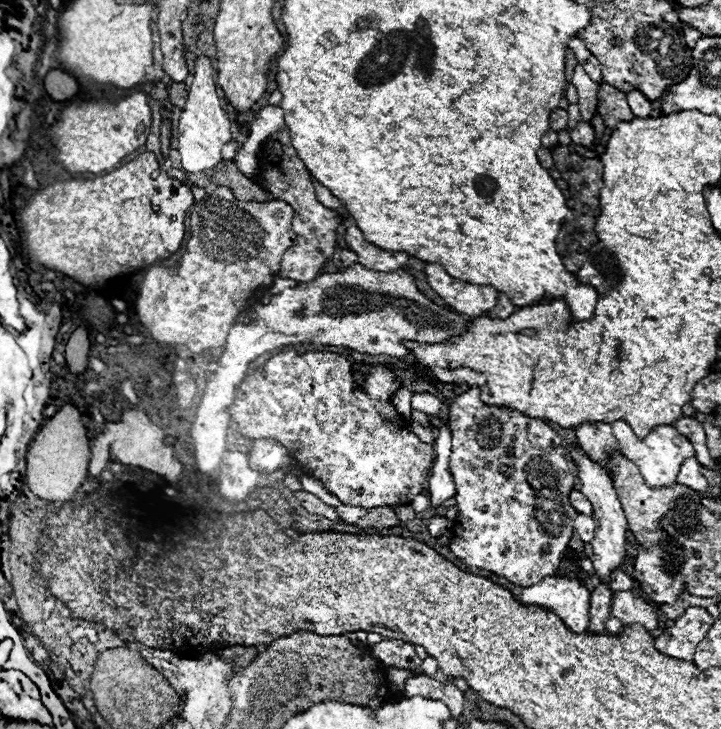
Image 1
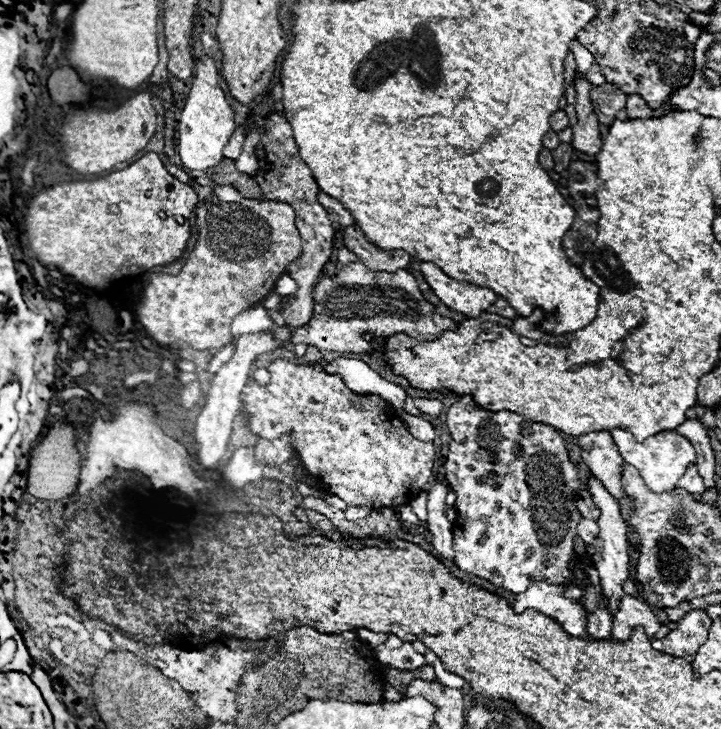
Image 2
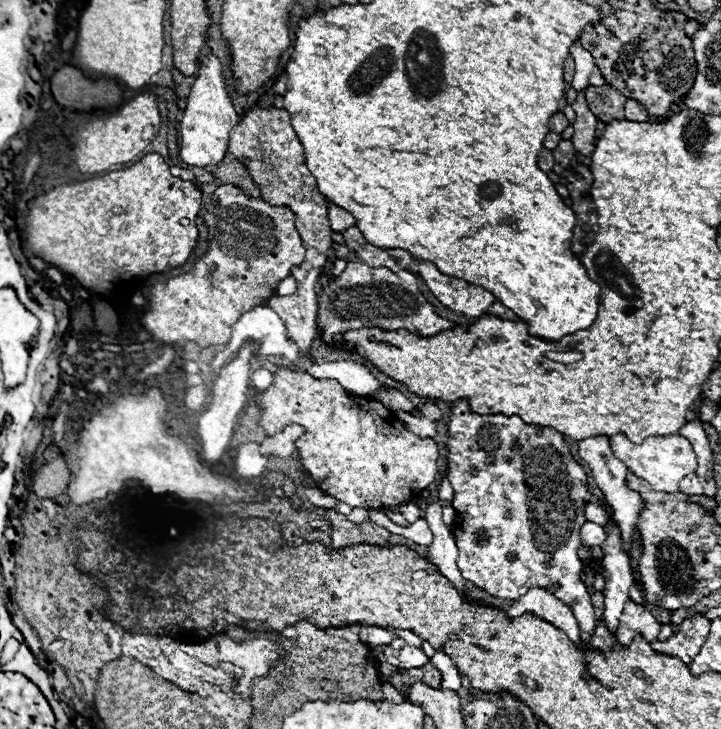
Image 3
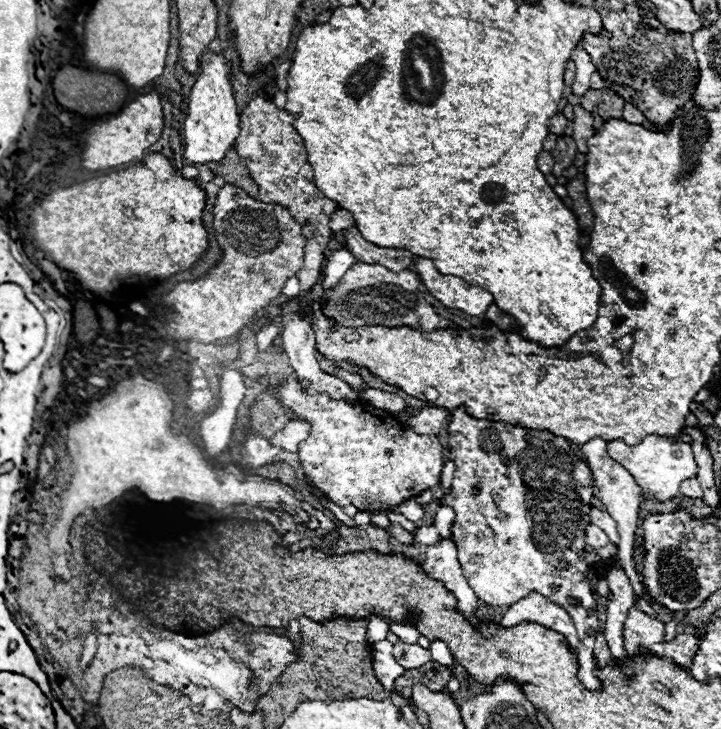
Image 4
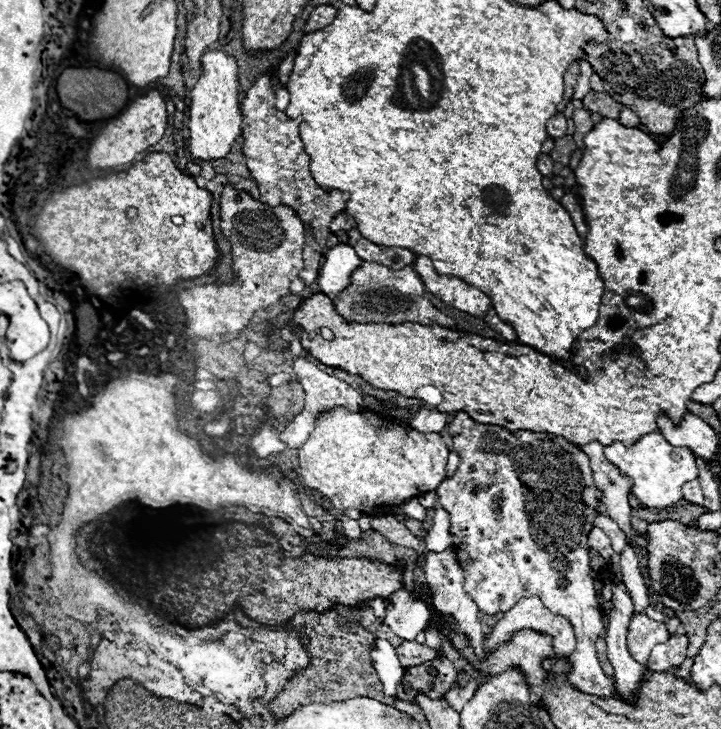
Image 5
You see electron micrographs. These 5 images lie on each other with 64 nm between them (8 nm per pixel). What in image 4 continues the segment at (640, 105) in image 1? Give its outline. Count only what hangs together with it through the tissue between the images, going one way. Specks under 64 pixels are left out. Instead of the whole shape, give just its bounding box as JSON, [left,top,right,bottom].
[622,104,648,124]

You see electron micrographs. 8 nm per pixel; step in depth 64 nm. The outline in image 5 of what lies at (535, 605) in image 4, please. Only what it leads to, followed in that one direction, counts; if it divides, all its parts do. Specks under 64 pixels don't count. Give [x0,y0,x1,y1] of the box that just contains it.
[484,596,576,654]

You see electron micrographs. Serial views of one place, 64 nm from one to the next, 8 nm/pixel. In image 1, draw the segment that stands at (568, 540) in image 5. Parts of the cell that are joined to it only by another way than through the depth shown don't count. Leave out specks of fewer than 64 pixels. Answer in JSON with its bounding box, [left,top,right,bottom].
[448,386,578,588]

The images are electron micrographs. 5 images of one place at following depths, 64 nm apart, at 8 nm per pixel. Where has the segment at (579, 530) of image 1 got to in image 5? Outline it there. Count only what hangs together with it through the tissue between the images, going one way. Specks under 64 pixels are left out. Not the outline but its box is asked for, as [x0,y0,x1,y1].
[588,528,610,550]

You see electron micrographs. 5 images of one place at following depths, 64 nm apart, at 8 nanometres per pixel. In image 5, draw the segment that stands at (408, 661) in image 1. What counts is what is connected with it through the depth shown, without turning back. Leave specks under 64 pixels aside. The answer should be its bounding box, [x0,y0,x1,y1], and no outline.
[396,642,436,668]

